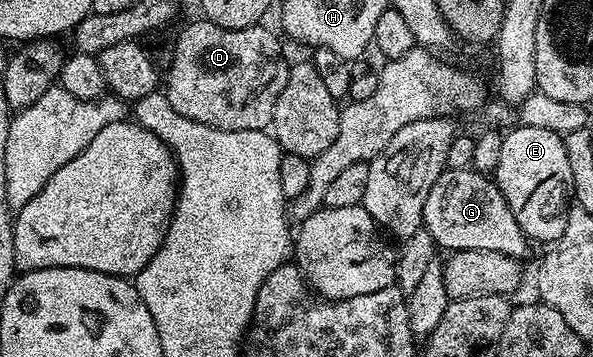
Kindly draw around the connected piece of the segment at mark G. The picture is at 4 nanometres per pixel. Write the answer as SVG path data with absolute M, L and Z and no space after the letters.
M449 167L438 177L424 202L422 221L436 246L446 247L449 253L491 250L521 261L531 247L531 240L519 229L519 223L496 182L488 174L474 171L472 167Z

